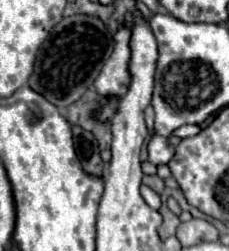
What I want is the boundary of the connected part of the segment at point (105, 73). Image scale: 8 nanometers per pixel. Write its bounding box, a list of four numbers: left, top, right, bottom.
[94,27,132,97]

